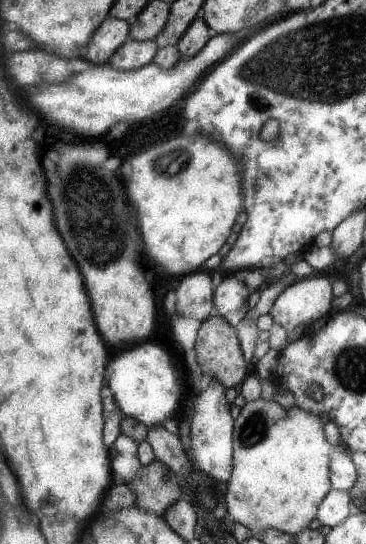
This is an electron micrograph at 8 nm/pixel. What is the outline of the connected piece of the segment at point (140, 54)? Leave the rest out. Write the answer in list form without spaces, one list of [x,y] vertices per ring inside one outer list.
[[[129,39],[125,41],[110,58],[114,69],[132,71],[144,67],[155,58],[159,45],[154,39],[138,41]]]

